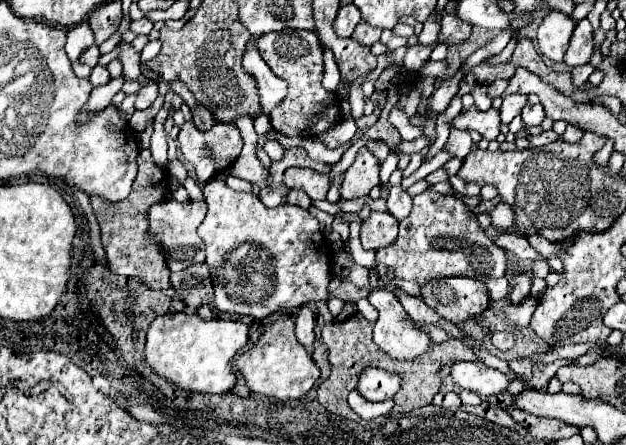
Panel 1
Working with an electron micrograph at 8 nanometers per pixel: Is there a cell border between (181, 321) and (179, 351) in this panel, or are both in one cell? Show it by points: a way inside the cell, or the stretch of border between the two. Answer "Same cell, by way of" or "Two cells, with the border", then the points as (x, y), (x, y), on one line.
Same cell, by way of (175, 336)

